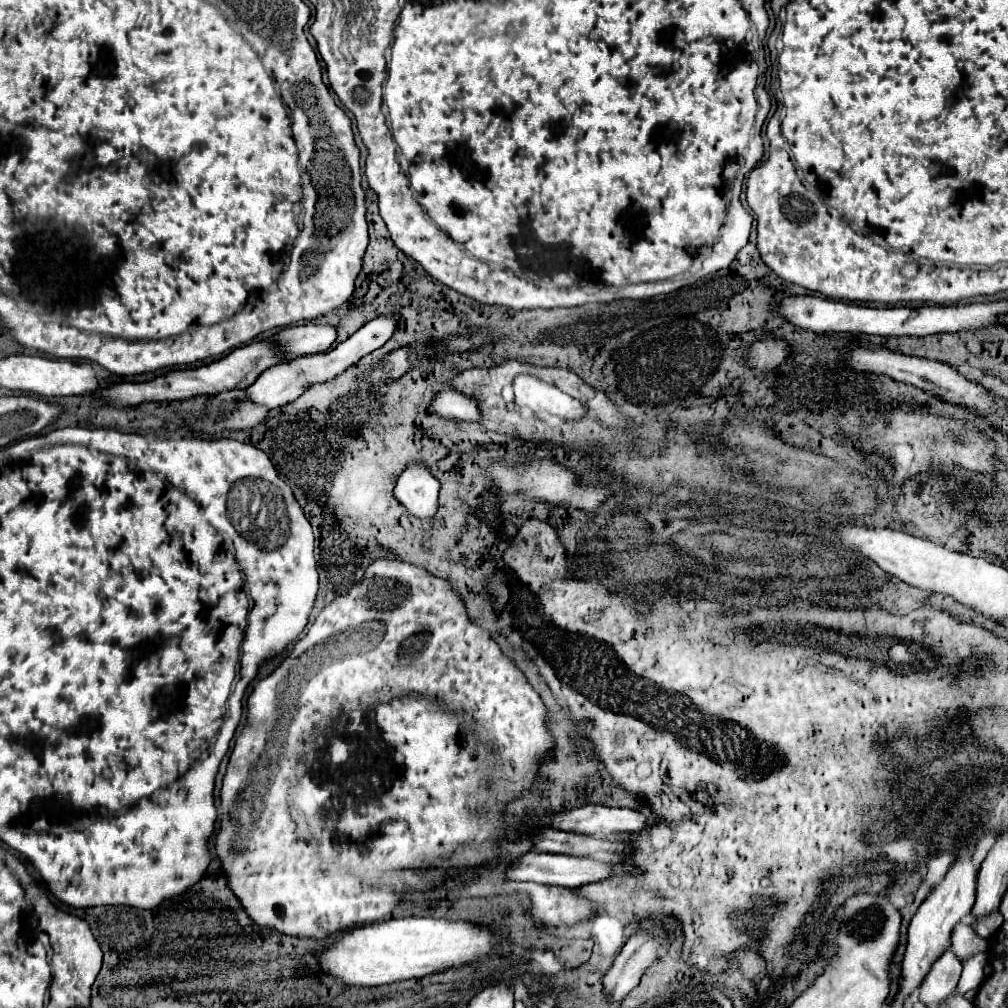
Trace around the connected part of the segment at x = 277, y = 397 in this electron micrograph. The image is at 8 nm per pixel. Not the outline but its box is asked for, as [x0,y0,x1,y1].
[246,319,396,409]

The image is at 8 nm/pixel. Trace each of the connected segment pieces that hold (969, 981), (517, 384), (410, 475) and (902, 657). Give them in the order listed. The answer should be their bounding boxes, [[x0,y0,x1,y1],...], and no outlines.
[[958,953,990,993],[514,375,588,421],[394,463,440,519],[888,643,912,663]]

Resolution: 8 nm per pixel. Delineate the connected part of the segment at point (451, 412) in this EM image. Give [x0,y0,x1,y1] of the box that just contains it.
[430,389,480,421]

